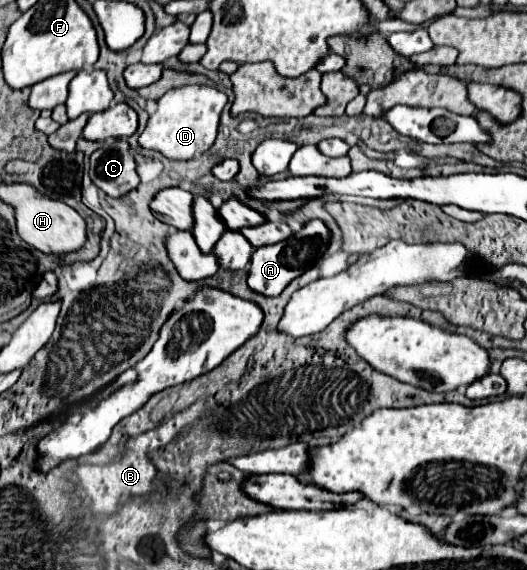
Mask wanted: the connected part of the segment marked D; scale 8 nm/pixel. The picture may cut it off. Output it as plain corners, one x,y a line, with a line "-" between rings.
184,85
170,89
158,99
158,109
150,115
138,143
144,149
160,151
168,159
194,159
212,147
218,131
220,113
226,103
226,93
210,85

